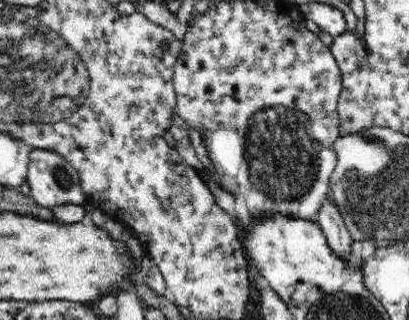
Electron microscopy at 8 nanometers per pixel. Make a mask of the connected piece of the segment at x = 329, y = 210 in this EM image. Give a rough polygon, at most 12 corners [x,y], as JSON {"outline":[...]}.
{"outline":[[330,195],[317,222],[341,257],[351,256],[354,240]]}

